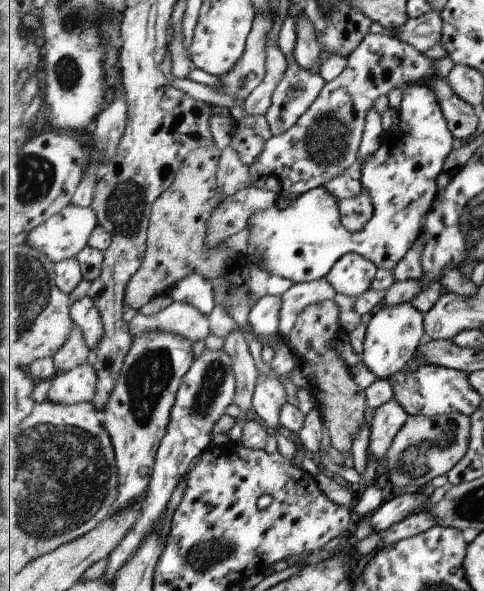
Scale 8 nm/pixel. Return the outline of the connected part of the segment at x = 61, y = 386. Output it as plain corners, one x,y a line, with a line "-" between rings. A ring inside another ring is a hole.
93,363
80,365
74,370
59,374
52,380
47,400
54,404
77,405
95,399
98,375

